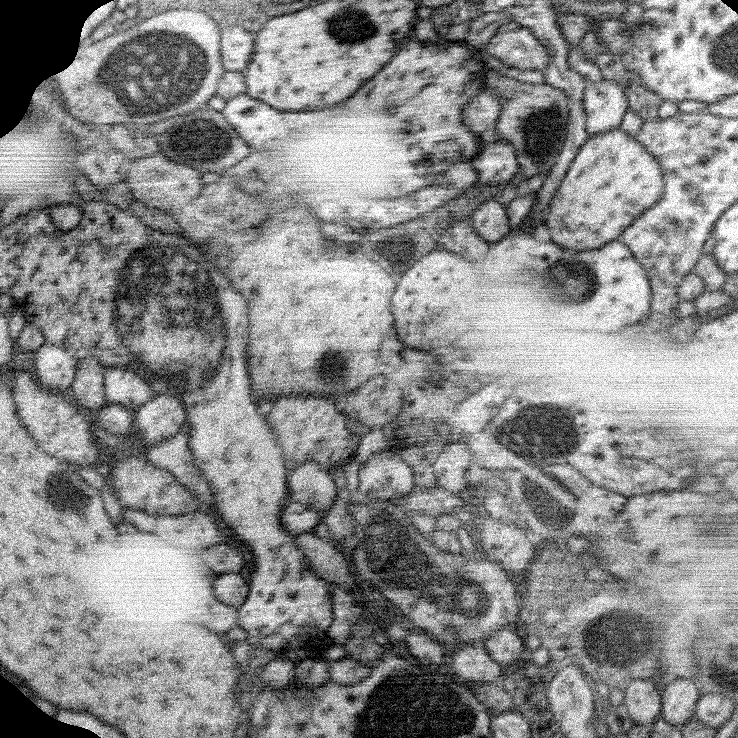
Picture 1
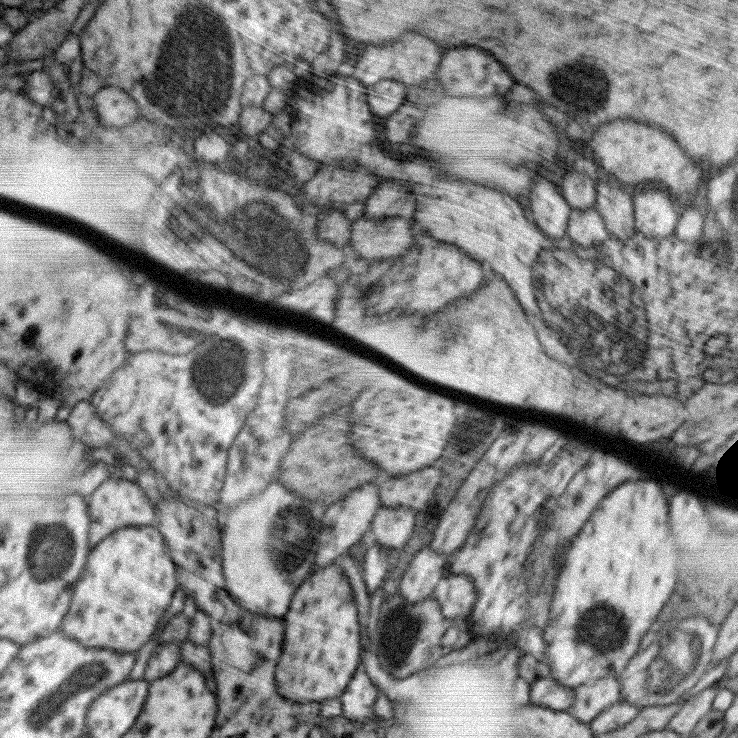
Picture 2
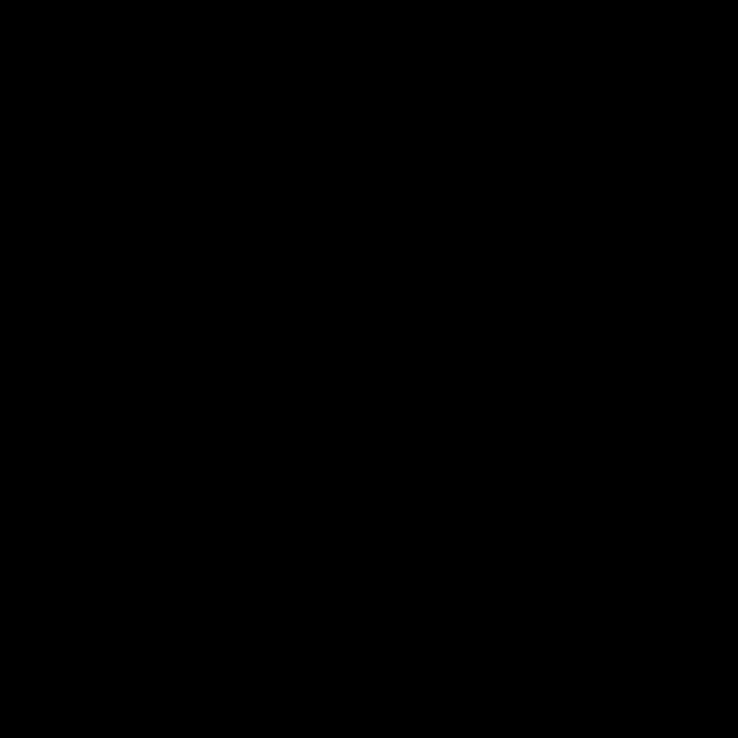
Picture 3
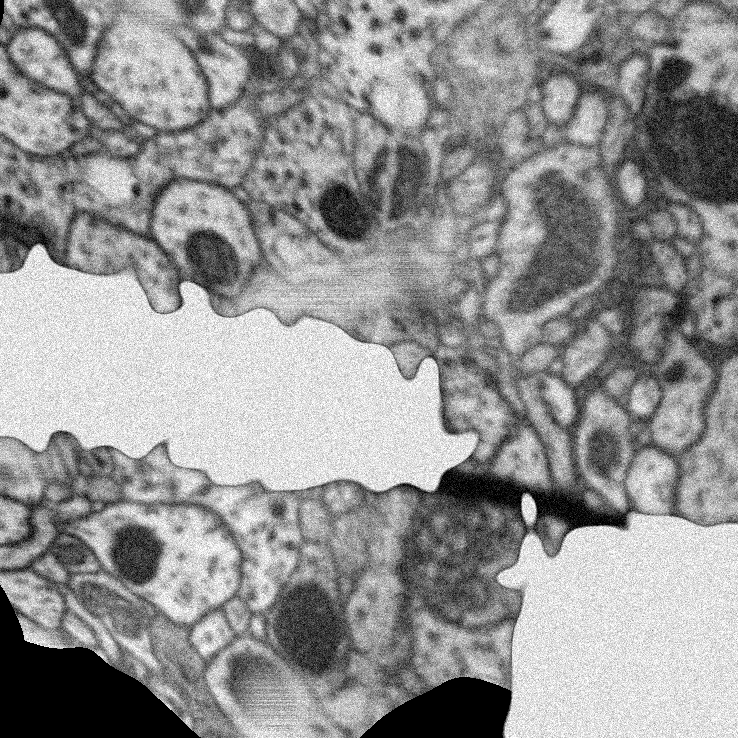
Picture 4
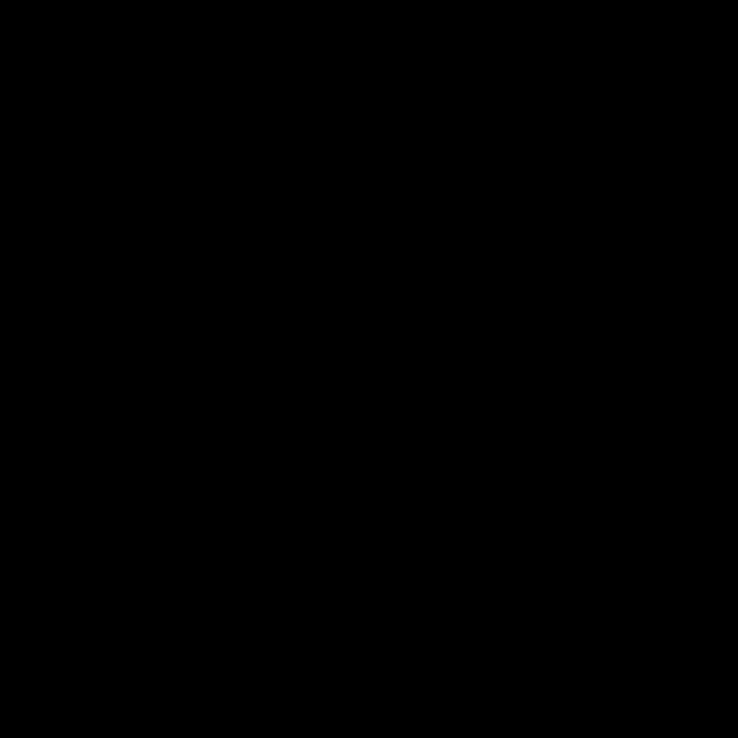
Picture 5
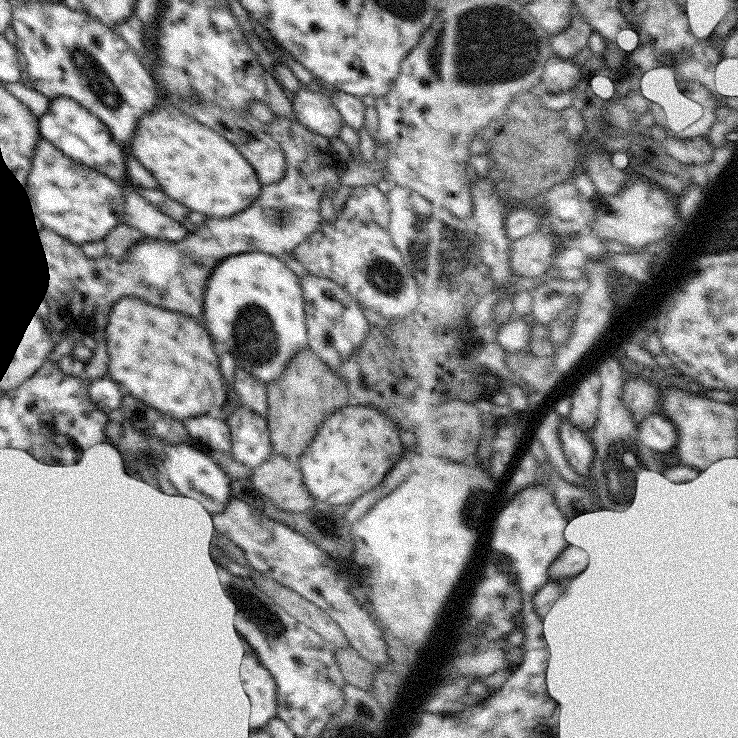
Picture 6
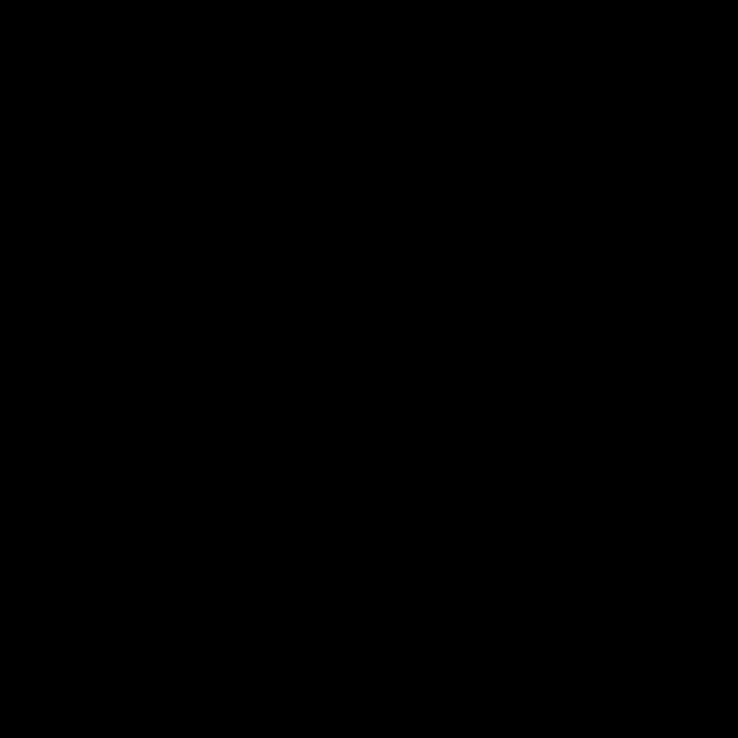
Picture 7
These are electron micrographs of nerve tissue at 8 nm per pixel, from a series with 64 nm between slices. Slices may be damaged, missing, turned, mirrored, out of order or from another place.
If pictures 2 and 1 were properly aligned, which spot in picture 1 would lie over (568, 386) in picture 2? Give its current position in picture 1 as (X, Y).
(238, 256)

